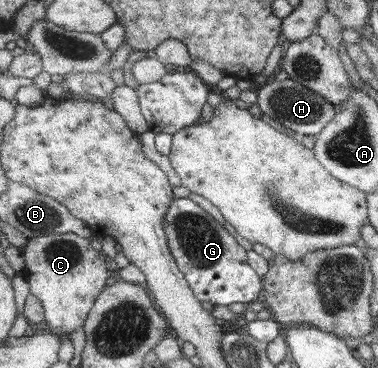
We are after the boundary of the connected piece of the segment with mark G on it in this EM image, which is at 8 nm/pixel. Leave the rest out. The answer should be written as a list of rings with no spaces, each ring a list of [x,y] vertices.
[[[189,196],[174,200],[165,219],[165,230],[171,253],[200,301],[230,306],[234,302],[246,304],[263,298],[263,278],[249,262],[248,252],[218,219]]]

